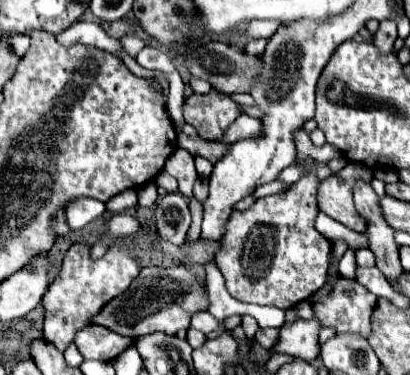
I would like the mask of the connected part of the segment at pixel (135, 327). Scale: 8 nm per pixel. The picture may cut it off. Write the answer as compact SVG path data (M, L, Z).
M146 267L140 275L130 283L128 291L114 297L110 303L102 307L98 315L92 317L92 323L102 325L118 335L138 337L154 331L162 331L168 335L176 335L180 329L190 327L190 315L196 311L204 311L208 307L206 291L194 283L194 277L186 267Z

